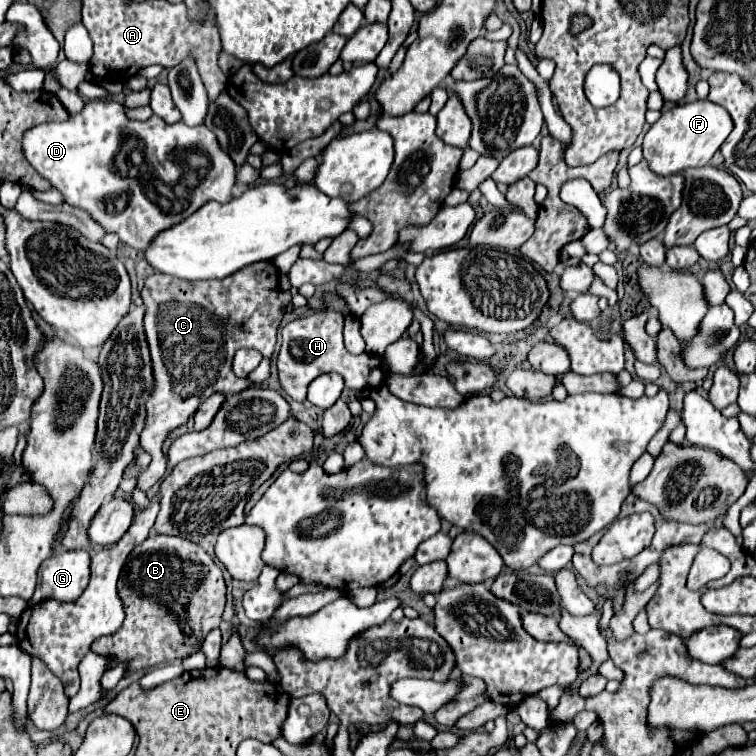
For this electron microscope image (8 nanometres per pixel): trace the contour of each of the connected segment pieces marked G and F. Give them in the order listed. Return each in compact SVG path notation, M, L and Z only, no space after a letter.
M86 549L60 551L40 565L42 581L36 587L32 603L44 599L76 601L90 579L90 553Z
M712 101L674 105L644 135L644 159L658 175L674 175L688 167L708 165L734 127L728 111Z

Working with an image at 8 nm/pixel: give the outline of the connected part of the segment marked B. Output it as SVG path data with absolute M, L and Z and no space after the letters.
M152 533L128 555L118 579L118 595L126 613L124 623L116 635L96 639L92 651L110 657L108 667L128 663L126 677L134 671L196 653L204 635L220 627L226 583L222 569L200 545L182 537Z

